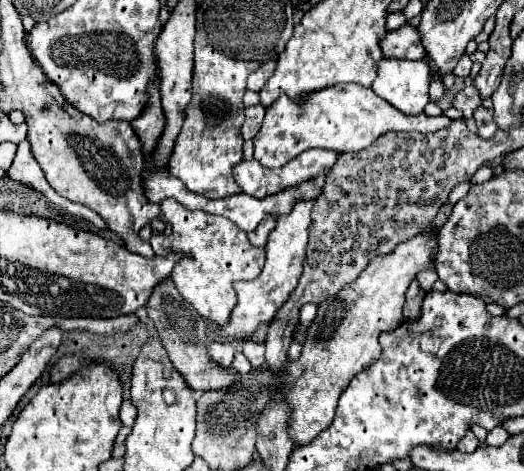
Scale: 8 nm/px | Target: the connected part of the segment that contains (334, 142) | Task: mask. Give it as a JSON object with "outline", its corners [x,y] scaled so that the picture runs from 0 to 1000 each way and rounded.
{"outline":[[[645,178],[580,208],[576,221],[534,204],[519,229],[508,234],[504,263],[485,293],[485,335],[508,357],[534,357],[588,314],[622,314],[645,327],[683,323],[702,314],[721,289],[767,276],[767,280],[832,280],[855,268],[851,246],[817,242],[771,242],[706,187],[683,178]]]}

